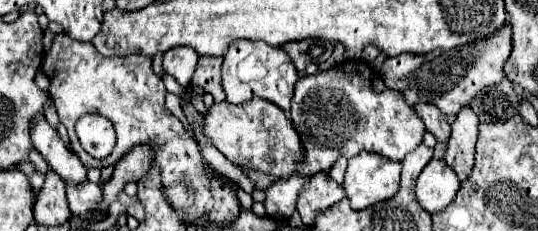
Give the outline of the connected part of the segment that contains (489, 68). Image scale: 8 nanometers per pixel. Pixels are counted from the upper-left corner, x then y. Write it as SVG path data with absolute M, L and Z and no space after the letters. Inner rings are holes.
M503 26L495 36L477 40L473 44L455 48L455 50L435 50L427 56L417 54L399 54L395 58L387 58L381 66L381 78L387 88L397 90L409 106L417 106L419 102L435 104L443 114L457 114L463 106L467 106L475 94L483 88L499 84L503 74L503 64L511 54L511 28Z

